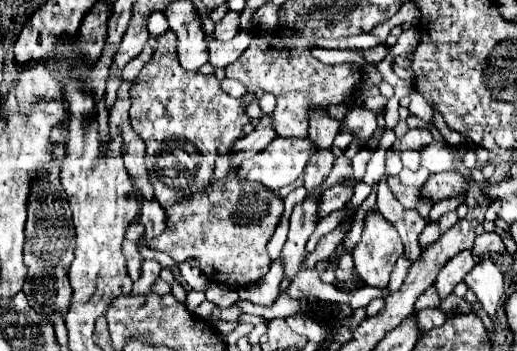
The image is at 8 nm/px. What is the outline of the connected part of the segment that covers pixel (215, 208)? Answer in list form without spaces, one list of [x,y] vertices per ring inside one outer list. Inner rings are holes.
[[[231,173],[225,181],[213,181],[201,193],[183,197],[179,203],[165,209],[167,221],[165,221],[163,233],[153,239],[141,237],[139,243],[149,249],[171,255],[177,263],[183,263],[185,259],[197,259],[203,273],[207,275],[207,279],[211,279],[213,283],[223,283],[223,285],[239,289],[239,287],[245,287],[249,283],[263,279],[265,273],[269,271],[269,255],[265,251],[265,245],[271,239],[275,227],[279,225],[281,215],[283,215],[283,199],[277,193],[263,189],[263,185],[251,185],[251,181],[239,181],[239,175]],[[235,217],[239,217],[241,223],[231,225],[231,221]]]

